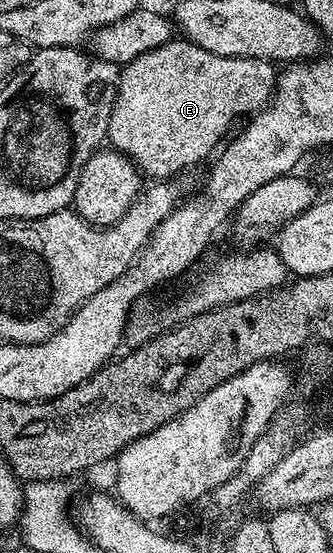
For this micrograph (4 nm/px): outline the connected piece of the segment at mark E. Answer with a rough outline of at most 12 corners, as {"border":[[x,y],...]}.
{"border":[[173,37],[122,64],[106,142],[144,176],[210,156],[274,62]]}

